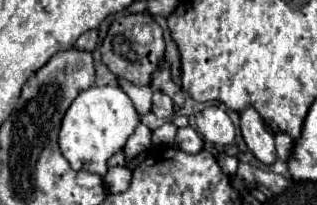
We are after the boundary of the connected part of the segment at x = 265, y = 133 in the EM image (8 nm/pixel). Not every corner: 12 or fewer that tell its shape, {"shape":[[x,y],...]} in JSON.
{"shape":[[247,107],[241,133],[249,151],[265,165],[275,163],[275,137]]}

